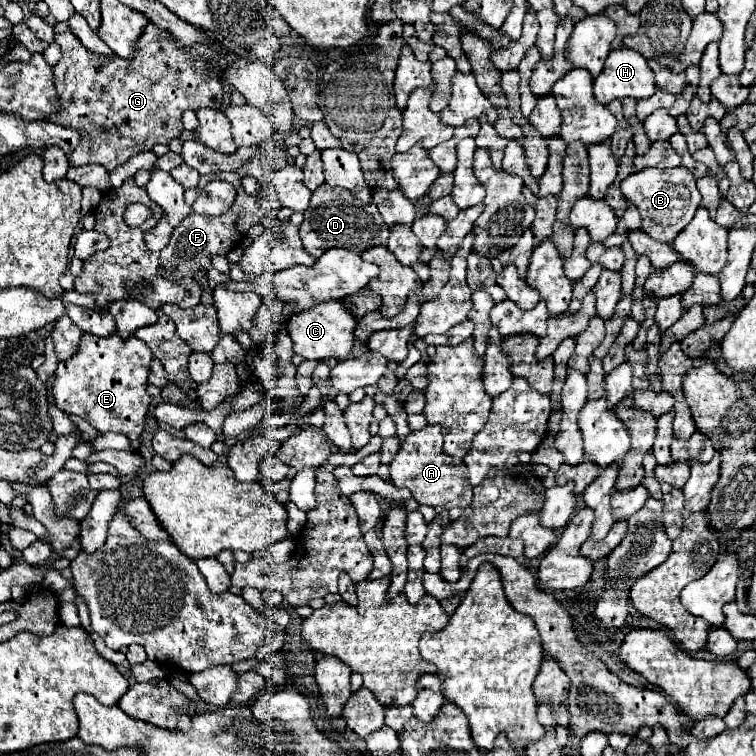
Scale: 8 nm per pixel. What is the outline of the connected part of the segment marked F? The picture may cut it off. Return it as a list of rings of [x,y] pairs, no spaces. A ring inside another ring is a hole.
[[[261,148],[249,162],[243,164],[243,168],[239,172],[223,172],[223,174],[205,174],[199,180],[199,188],[203,188],[203,184],[207,184],[209,180],[227,180],[237,188],[237,198],[231,206],[231,210],[223,216],[201,216],[201,214],[191,214],[187,216],[173,232],[171,242],[161,250],[161,252],[149,252],[143,240],[143,234],[157,224],[163,216],[163,210],[157,206],[149,196],[147,190],[137,186],[133,178],[125,180],[121,188],[111,188],[107,192],[103,192],[103,198],[95,210],[95,220],[97,232],[103,232],[109,236],[111,246],[105,252],[95,252],[85,264],[83,264],[83,272],[81,276],[75,280],[75,290],[77,292],[93,292],[97,296],[97,304],[111,304],[115,300],[121,298],[133,298],[139,300],[147,306],[151,306],[154,310],[161,308],[165,302],[177,304],[181,308],[193,308],[199,304],[201,298],[201,288],[195,282],[195,272],[197,270],[209,270],[211,268],[211,256],[213,254],[227,254],[229,250],[233,250],[247,234],[247,230],[251,226],[255,226],[257,222],[261,222],[261,218],[275,214],[275,196],[271,192],[269,186],[269,178],[273,172],[277,172],[279,168],[283,168],[287,164],[287,156],[283,148]],[[243,176],[253,176],[261,190],[257,196],[249,196],[245,194],[243,186],[241,186],[241,178]],[[131,202],[141,202],[147,208],[151,208],[153,216],[149,220],[145,220],[141,226],[131,228],[125,224],[123,220],[123,212],[127,208],[127,204]],[[125,280],[145,280],[150,281],[151,286],[143,292],[139,292],[137,296],[125,296]]]

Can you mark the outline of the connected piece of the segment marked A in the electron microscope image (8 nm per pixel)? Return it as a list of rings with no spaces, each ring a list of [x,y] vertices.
[[[425,426],[423,430],[411,432],[407,440],[401,444],[389,468],[391,468],[391,482],[397,488],[409,488],[411,496],[419,504],[433,506],[435,512],[447,510],[449,520],[457,520],[463,514],[463,510],[471,504],[473,486],[467,480],[467,466],[453,464],[451,456],[443,452],[441,426]]]

